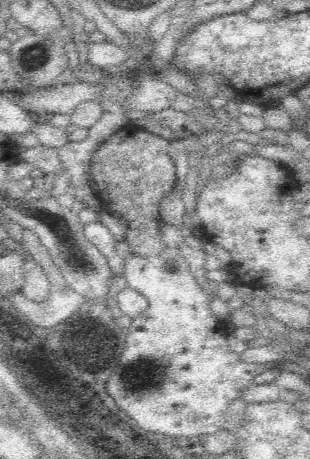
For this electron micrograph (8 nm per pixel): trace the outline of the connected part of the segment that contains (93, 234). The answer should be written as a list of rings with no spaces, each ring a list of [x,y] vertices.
[[[98,219],[98,221],[91,221],[88,225],[84,226],[84,234],[87,236],[88,241],[94,243],[102,251],[101,254],[105,255],[110,269],[114,273],[122,273],[124,255],[121,254],[117,247],[120,241],[114,238],[109,227],[104,227]]]

